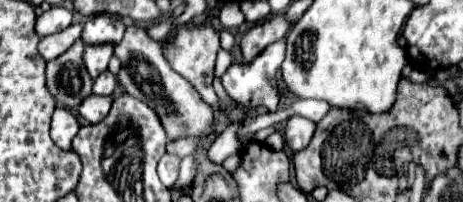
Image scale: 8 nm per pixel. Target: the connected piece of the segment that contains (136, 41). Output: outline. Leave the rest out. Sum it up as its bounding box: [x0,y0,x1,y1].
[114,23,212,139]

